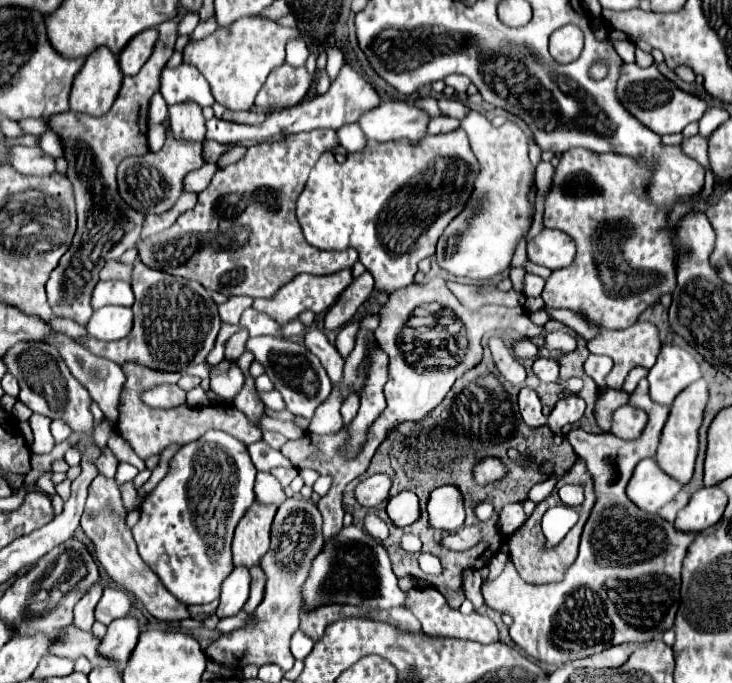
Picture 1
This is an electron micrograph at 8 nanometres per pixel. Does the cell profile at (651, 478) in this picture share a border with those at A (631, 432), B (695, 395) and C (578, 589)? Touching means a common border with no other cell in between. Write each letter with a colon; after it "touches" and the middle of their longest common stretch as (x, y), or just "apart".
A: apart
B: touches (665, 473)
C: touches (628, 482)

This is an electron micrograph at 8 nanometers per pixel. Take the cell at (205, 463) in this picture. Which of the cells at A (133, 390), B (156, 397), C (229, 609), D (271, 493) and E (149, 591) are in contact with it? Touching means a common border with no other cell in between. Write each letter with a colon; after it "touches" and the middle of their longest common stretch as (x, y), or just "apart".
A: touches (219, 430)
B: apart
C: touches (223, 581)
D: touches (253, 486)
E: touches (154, 572)

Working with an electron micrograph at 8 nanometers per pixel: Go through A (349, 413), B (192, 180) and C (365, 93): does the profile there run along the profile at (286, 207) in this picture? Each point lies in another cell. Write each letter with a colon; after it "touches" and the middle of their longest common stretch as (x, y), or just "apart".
A: apart
B: touches (210, 181)
C: touches (291, 134)

